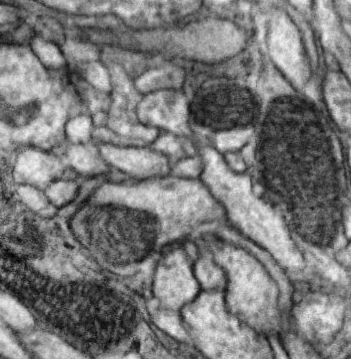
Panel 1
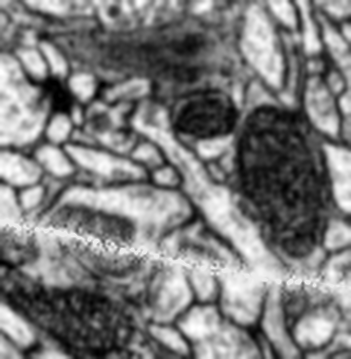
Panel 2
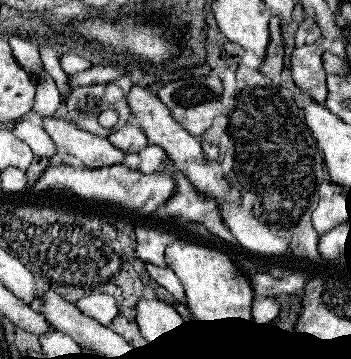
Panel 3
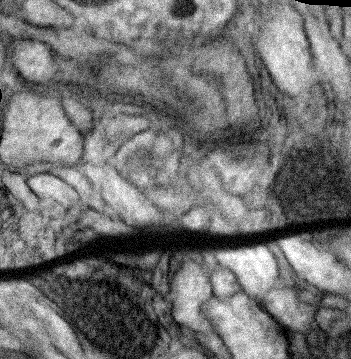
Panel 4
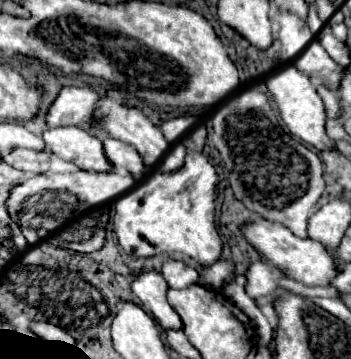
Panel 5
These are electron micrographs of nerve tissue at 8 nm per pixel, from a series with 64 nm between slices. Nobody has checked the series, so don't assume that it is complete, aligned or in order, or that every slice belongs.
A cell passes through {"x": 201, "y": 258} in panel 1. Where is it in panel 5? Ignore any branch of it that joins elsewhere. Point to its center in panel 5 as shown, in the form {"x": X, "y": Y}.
{"x": 178, "y": 276}

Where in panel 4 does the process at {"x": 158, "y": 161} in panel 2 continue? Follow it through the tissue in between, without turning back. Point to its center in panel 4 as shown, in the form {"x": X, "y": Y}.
{"x": 174, "y": 206}

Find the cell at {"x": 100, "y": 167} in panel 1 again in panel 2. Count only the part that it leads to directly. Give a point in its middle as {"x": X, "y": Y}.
{"x": 52, "y": 158}

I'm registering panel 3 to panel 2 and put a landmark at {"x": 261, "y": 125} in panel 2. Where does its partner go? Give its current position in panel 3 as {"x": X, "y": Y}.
{"x": 251, "y": 98}

